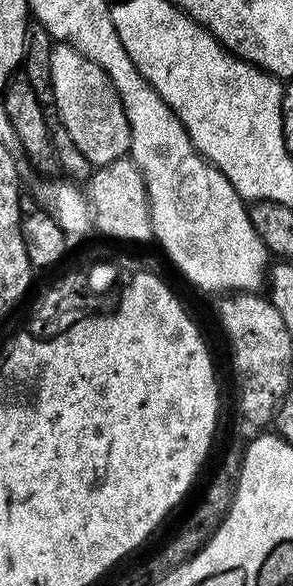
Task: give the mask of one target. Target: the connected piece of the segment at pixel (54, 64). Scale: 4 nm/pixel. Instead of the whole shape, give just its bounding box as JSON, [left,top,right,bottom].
[50,45,130,167]

